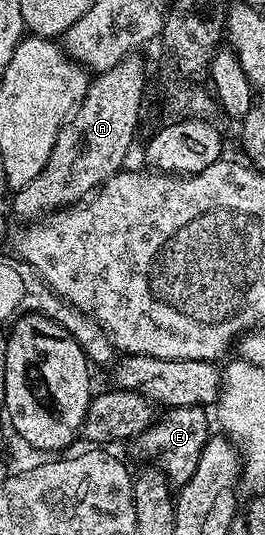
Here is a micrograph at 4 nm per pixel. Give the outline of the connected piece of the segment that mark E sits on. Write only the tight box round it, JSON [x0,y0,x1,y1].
[131,406,209,488]

